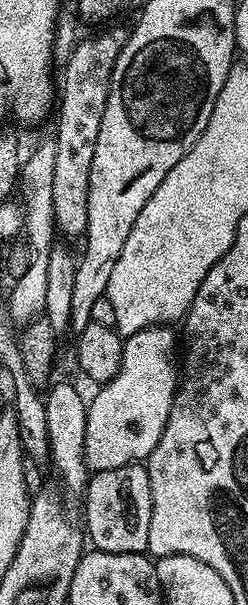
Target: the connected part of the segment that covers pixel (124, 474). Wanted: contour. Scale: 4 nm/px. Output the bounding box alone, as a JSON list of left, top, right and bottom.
[83,463,151,555]

